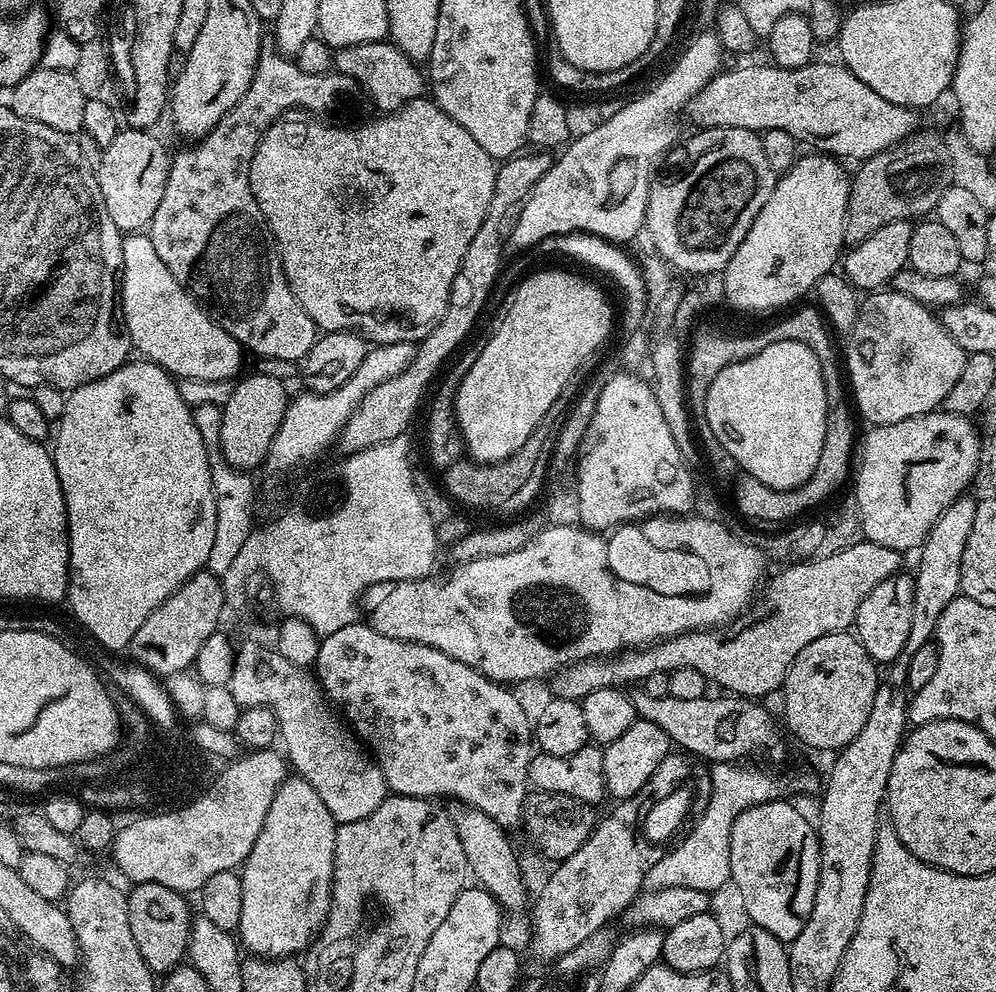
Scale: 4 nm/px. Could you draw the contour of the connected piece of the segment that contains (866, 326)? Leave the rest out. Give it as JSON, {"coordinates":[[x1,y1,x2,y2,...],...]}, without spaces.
{"coordinates":[[876,290,869,296,872,297,861,303,858,318,846,336,846,380,855,411,859,415,861,412,872,426,902,422,906,418,937,411,943,405,946,394,950,394,954,382,962,378,966,355,962,346,958,346,958,342,954,342,952,335,944,329,939,315,925,304,914,302,914,298,906,298,906,294,891,290]]}

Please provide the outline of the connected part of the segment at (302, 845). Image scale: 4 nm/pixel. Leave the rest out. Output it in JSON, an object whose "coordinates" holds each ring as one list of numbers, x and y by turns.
{"coordinates":[[324,803,308,806,308,820,300,820,295,814,276,815,269,814,264,820,239,873,242,914,238,940,256,958,292,958,303,953,328,921,332,904,332,862,338,827,332,815]]}

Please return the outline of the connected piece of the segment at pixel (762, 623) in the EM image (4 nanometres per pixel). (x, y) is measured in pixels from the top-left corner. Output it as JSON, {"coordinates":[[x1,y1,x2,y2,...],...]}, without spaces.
{"coordinates":[[863,539,858,541,854,546,850,546,846,550,838,550,838,554,830,554,830,558,818,558,817,560,807,560,801,564,789,564,779,569,780,573,769,582,768,585,763,585,762,591,759,593,758,599,739,617,738,622,732,622,724,626,717,626,715,628,702,628,698,632,684,632,681,636,672,636,668,640,657,640,654,644,649,644,639,650,624,650,624,660,620,660,620,664,604,664,604,668,600,668,600,680,604,680,604,688,613,686,628,686,631,680,642,682,650,674,655,672,673,672,676,668,689,668,690,670,698,670,698,674,702,674,705,681,717,684,717,689,723,690,728,694,735,694,745,698,764,698,760,696,768,696,772,691,783,689,784,679,790,670,790,666,794,662,794,658,798,658,798,654,802,650,806,650,806,646,810,646,810,642,815,642,817,638,822,638,826,634,834,634,835,632,842,632,851,629,856,622,856,615,858,614,858,606,862,606,862,598,866,598,866,594,870,594,870,590,874,590,874,586,878,586,878,582,882,582,886,578,897,575,901,571,900,560,902,560,901,553,890,550,886,546,878,546,874,542]]}

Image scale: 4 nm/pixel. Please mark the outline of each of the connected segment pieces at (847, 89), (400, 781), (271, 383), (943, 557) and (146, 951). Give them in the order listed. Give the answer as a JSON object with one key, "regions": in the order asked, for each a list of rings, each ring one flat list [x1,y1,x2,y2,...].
{"regions":[[[813,62,801,68,763,68,760,64,748,64,745,68,732,68,729,72,721,70,692,99,686,109,686,116,696,123,697,129,741,128,757,134,764,133,768,128,786,130,786,134,793,136,797,142,804,143,805,140,821,153,837,158,849,156,855,162,863,162,874,154,885,152,917,131,917,113,913,109,886,102,886,98,874,94,874,90,870,90,870,86,866,86,866,82,858,79,843,63,835,63]],[[353,622,342,626,342,630,334,630,334,634,325,636,319,641,317,658,314,663,314,675,320,687,324,689,325,697,335,705,338,712,338,707,340,707,341,713,339,712,339,715,346,721,347,727,366,745,372,759,376,761,376,765,382,770,384,781,388,783,389,789,395,795,419,796,421,798,449,796,447,798,449,801,459,802,468,808,486,814,491,820,497,820,501,828,505,830,511,830,516,823,518,825,521,823,526,807,526,797,530,792,528,764,534,755,533,749,530,747,530,741,534,736,534,728,530,723,530,716,524,713,519,698,512,693,515,691,497,684,494,680,487,680,476,669,466,666,446,654,442,654,442,650,434,650,430,646,415,644,409,640,386,638,386,634,378,634,364,622]],[[246,376,232,384,230,398,222,406,218,451,232,468,253,470,267,461,274,434,278,434,278,426,282,426,282,418,288,409,290,392,276,376]],[[965,494,957,498,934,522,928,531,928,537,918,549,920,565,914,571,914,615,910,618,910,638,906,638,904,656,910,657,918,646,929,643,936,635,938,618,942,618,942,610,950,606,960,595,960,579,962,578,962,550,966,550,966,542,970,538,970,530,974,530,974,514,976,500]],[[136,884,133,892,127,893,128,897,128,917,130,918,130,934,134,934,134,942,138,942,138,950,142,958,148,964,148,969,153,974,167,974,181,963,180,959,185,959,188,951,188,942,192,934,192,922,194,912,188,909,188,904,183,895,174,890,170,890,161,884]]]}

